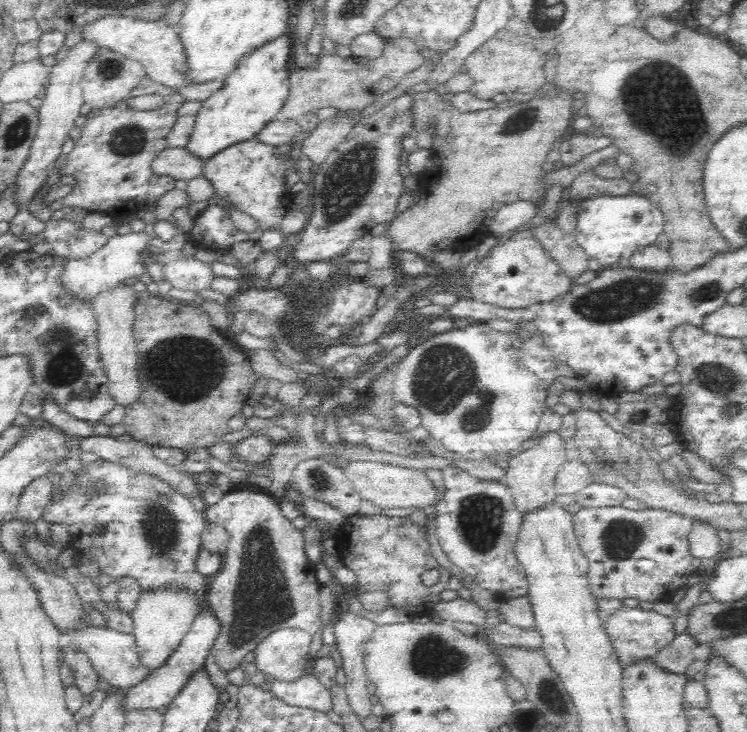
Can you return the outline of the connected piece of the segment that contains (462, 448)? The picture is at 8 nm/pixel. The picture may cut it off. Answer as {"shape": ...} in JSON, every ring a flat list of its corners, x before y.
{"shape":[[478,323,478,326,468,326,468,328,460,328,449,330,442,334,436,335,433,339,426,341,420,346,409,350,408,354,398,362,395,379,393,382,392,396,395,403,405,404,406,406,413,406,418,409,421,414,421,426,426,432,430,432,432,440,436,440,440,446,464,454,466,458,470,458,470,454,474,452,482,452,482,454,490,454,490,452,519,452,523,449,523,445,533,437,533,434,538,430,540,416,546,408,546,394,550,388,550,384,557,376,556,368,552,362,553,356,550,354,548,348,543,343,543,338,540,333,532,335,530,339,524,342,517,334,506,334,495,331,488,327,486,323]]}

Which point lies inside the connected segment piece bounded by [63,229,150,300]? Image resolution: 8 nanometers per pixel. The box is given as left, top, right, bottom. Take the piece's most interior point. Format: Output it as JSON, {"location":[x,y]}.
{"location":[120,257]}

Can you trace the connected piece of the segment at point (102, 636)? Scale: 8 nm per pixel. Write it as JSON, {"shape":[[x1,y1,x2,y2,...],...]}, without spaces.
{"shape":[[81,624,79,627,70,627,69,629,60,629,58,632,68,638,71,646,75,646,85,652,94,670,106,682,112,686,122,689,129,689,137,685,148,676,145,668,140,664,137,655,137,646,135,636,131,632,120,632,104,626,95,626,92,624]]}

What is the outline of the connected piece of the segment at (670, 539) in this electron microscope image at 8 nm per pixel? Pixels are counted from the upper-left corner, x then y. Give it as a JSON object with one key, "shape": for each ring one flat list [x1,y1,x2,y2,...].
{"shape":[[620,505,607,508,586,508,572,517,574,535,583,555,587,558,587,579,596,598,635,598,640,601,658,602,670,597,678,588,686,585,688,576,695,568,688,536,693,526,689,517,670,513,661,509,627,510]]}

